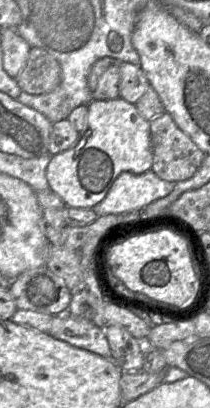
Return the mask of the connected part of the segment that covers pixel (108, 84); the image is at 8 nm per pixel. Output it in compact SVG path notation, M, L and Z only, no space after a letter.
M112 57L97 60L88 73L88 87L93 100L119 97L121 62Z

